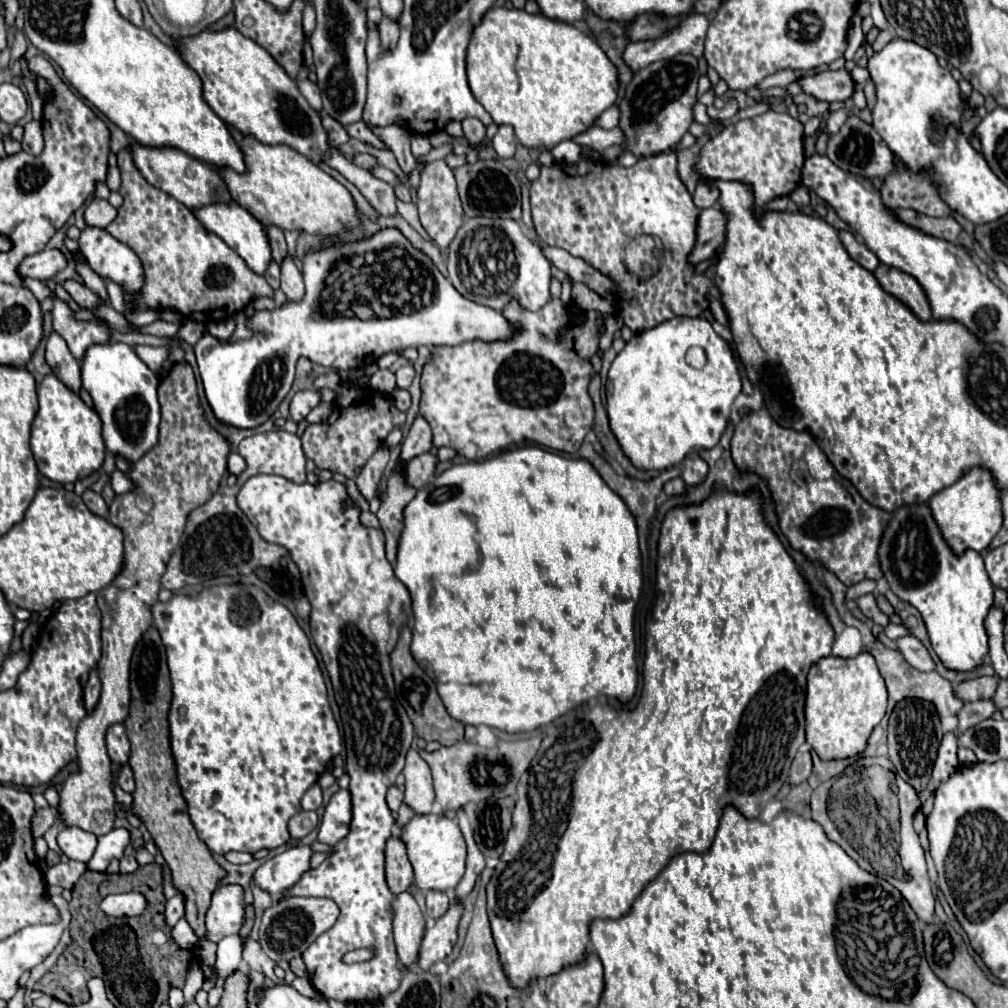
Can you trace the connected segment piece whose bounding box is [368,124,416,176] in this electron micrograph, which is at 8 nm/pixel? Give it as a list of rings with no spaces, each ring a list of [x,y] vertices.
[[[368,124],[368,128],[394,152],[402,172],[410,176],[410,172],[416,166],[416,158],[410,152],[410,132],[404,128],[380,128],[372,124]]]

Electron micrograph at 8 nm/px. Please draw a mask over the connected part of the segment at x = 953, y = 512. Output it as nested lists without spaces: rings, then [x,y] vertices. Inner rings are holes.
[[[974,466],[962,474],[952,486],[942,488],[930,498],[930,508],[934,520],[938,522],[944,538],[956,554],[962,554],[966,548],[982,552],[988,548],[992,538],[1002,526],[1002,492],[996,486],[996,480],[990,470]]]

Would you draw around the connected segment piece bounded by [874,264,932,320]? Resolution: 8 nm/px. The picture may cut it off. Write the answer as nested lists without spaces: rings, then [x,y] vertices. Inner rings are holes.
[[[878,264],[878,268],[874,270],[874,276],[888,294],[892,294],[898,300],[902,300],[904,304],[908,304],[920,320],[932,318],[932,310],[930,310],[926,292],[914,276],[898,270],[898,268],[886,266],[886,264]]]

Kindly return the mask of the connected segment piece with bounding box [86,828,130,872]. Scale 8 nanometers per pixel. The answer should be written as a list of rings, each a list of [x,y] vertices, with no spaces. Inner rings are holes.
[[[114,828],[112,832],[104,834],[98,838],[98,846],[94,856],[88,860],[88,868],[90,870],[98,870],[104,872],[110,864],[110,860],[120,860],[124,856],[126,846],[130,844],[130,832],[126,828]]]

